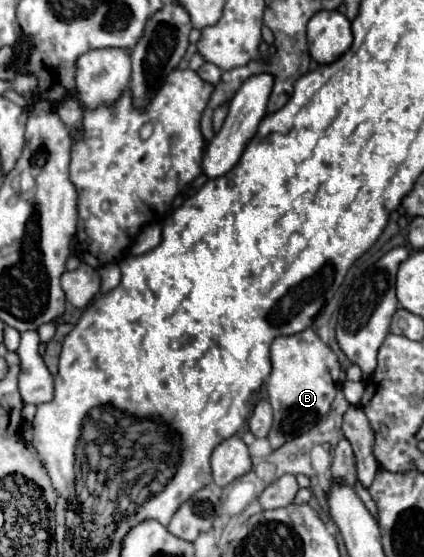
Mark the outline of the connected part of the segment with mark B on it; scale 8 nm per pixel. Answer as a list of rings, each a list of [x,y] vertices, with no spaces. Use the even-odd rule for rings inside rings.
[[[307,327],[295,335],[281,335],[271,345],[271,375],[267,379],[267,393],[273,407],[273,427],[269,431],[271,447],[277,449],[297,435],[309,431],[323,415],[327,415],[339,387],[339,359],[321,337]]]

